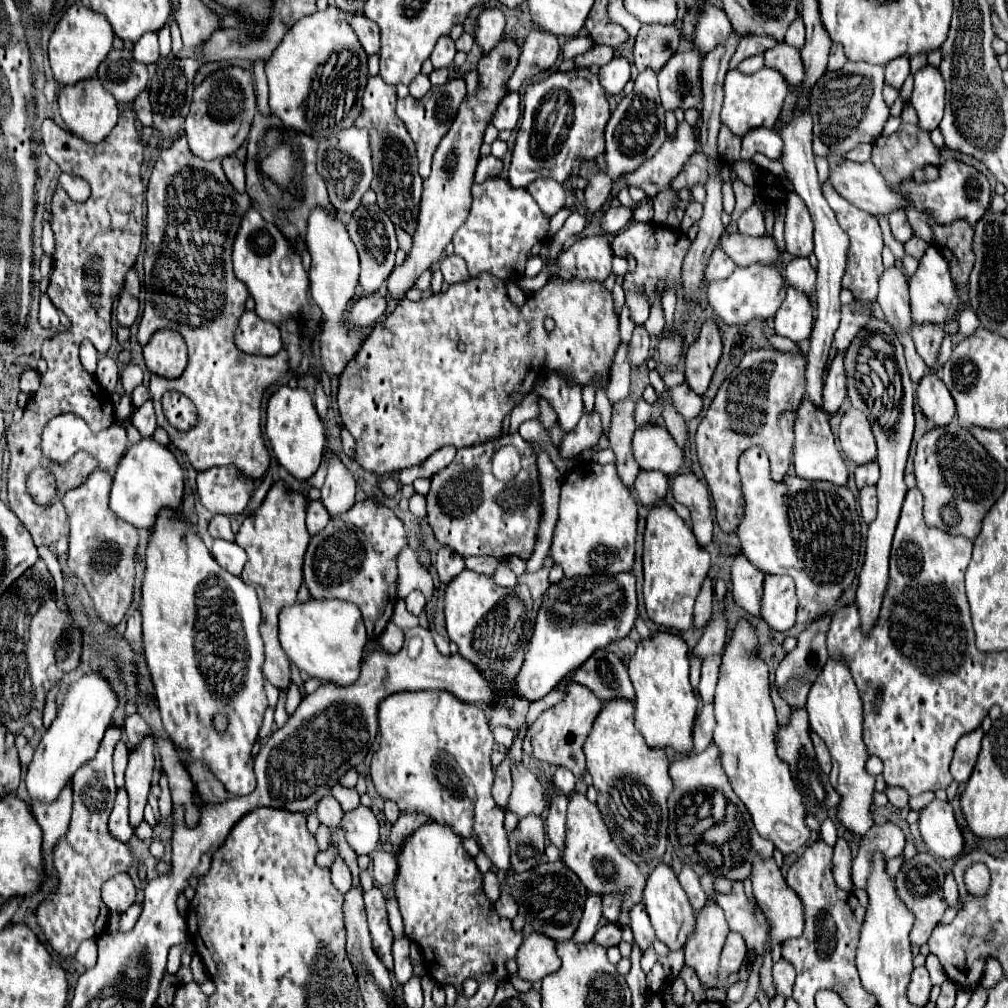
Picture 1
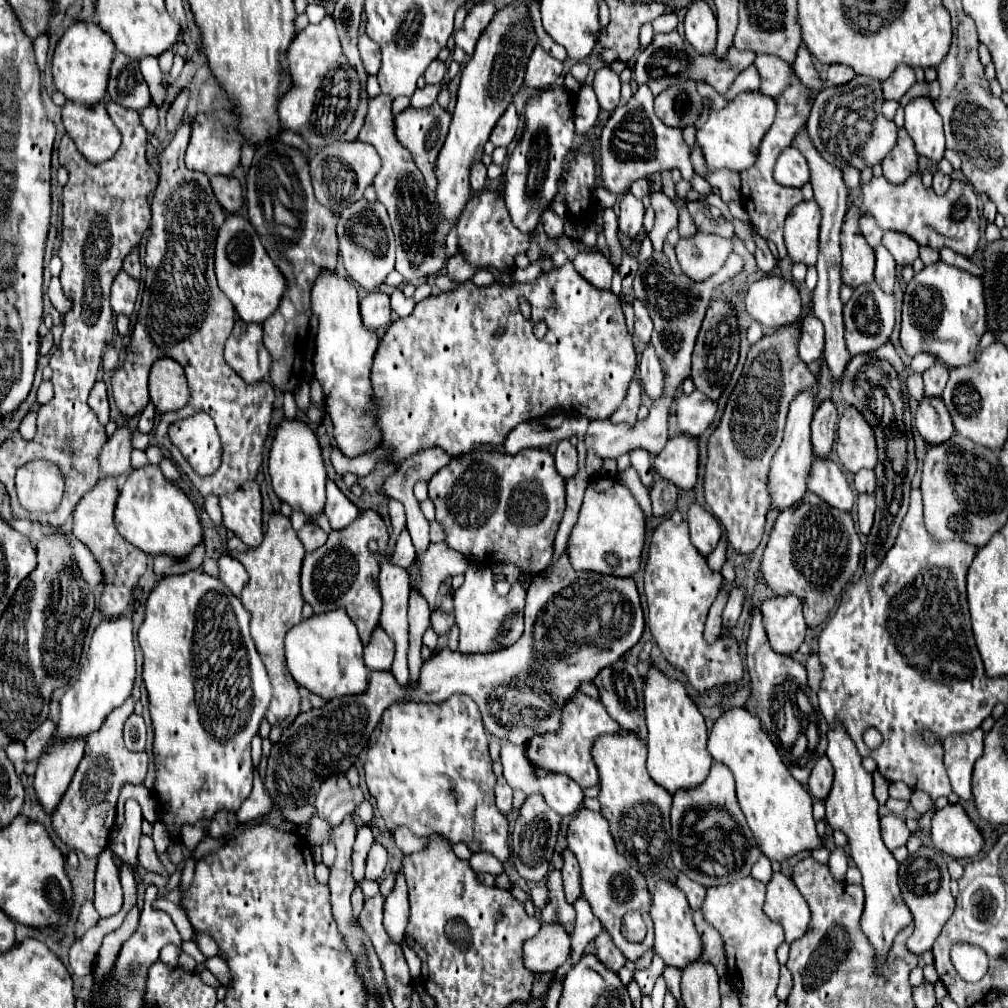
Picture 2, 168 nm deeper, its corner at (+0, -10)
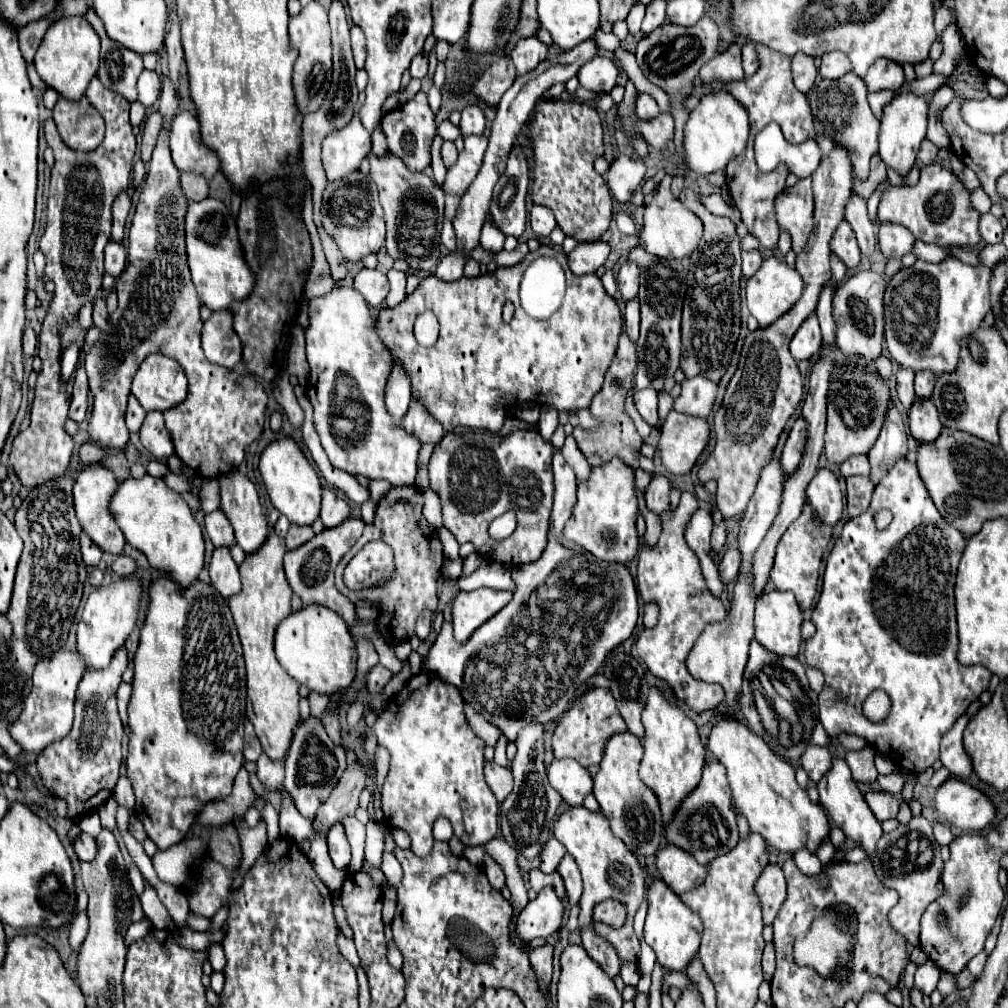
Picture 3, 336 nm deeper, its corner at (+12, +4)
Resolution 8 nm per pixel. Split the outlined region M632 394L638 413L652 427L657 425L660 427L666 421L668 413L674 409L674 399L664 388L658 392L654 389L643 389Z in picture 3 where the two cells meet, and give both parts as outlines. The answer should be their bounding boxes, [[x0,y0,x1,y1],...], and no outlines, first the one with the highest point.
[[657,388,674,427],[633,389,659,427]]

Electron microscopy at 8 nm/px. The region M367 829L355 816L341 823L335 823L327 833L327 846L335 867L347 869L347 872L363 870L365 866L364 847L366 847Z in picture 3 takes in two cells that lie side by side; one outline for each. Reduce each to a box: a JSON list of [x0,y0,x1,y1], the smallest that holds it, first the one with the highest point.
[[341,816,367,872],[327,823,351,869]]

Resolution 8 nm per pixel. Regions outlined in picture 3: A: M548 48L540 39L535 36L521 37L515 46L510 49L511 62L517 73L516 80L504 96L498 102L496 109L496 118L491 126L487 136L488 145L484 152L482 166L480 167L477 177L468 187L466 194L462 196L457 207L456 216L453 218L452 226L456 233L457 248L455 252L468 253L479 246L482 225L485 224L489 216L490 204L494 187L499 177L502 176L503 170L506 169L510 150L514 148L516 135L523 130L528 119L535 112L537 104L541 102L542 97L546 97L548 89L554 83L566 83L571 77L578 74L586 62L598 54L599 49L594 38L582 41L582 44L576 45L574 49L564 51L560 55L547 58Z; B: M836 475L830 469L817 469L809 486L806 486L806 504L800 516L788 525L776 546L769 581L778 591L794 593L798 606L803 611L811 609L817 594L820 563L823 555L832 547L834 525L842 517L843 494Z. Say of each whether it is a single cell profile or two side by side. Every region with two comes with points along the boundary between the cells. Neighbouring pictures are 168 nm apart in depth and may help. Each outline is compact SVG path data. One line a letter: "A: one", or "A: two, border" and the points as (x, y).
A: two, border (547, 58), (542, 60), (532, 70), (517, 76)
B: two, border (806, 503), (814, 509), (819, 519), (832, 526)

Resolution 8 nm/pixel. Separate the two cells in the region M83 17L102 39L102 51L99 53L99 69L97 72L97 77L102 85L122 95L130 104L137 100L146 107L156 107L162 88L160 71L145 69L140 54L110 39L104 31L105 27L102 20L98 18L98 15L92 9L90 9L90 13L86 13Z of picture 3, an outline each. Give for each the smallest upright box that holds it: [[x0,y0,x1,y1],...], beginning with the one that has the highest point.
[[83,9,145,104],[137,69,161,107]]

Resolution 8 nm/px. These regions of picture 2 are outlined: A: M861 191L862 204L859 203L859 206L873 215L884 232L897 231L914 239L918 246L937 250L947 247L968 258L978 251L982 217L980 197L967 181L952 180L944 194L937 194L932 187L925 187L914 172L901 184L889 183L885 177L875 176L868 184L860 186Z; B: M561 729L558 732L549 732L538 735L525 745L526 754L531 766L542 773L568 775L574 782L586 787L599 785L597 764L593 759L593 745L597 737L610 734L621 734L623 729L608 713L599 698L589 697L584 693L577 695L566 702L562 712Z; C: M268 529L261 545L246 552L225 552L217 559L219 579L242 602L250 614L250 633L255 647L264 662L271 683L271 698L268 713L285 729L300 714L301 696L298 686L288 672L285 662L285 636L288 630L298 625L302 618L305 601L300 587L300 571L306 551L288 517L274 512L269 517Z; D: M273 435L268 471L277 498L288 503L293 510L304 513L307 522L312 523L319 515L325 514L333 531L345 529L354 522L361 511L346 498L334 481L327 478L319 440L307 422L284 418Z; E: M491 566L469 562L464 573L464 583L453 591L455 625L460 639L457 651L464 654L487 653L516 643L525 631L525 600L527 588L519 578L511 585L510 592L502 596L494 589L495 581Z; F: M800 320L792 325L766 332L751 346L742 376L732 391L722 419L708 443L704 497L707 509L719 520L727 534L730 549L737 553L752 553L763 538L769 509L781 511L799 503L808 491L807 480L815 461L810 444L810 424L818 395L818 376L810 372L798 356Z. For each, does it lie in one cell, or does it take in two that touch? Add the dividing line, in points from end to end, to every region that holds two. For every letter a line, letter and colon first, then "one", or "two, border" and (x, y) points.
A: one
B: one
C: two, border (232, 553), (243, 565), (248, 576), (239, 597)
D: two, border (328, 479), (325, 484), (324, 513)
E: one
F: two, border (815, 395), (804, 389), (789, 404), (782, 439), (770, 459), (766, 475), (769, 508)

